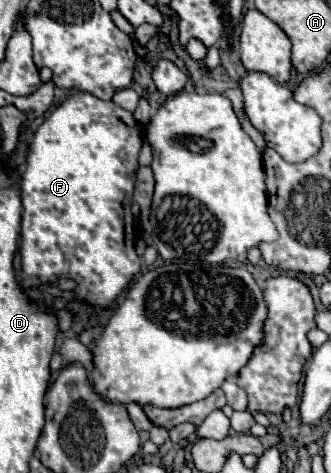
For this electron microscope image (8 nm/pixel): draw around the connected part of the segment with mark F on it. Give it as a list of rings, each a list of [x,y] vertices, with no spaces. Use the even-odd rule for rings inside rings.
[[[81,92],[77,96],[67,98],[59,108],[55,108],[51,112],[51,116],[37,128],[35,138],[29,146],[29,154],[27,154],[27,168],[21,174],[21,200],[23,200],[23,216],[21,216],[21,276],[19,282],[23,286],[35,286],[39,282],[53,282],[59,276],[67,276],[73,278],[77,282],[77,296],[79,300],[85,300],[89,304],[95,306],[107,306],[111,304],[121,292],[123,288],[133,280],[133,276],[139,272],[141,268],[141,260],[135,252],[135,222],[131,216],[131,202],[133,202],[133,182],[135,182],[135,172],[137,172],[137,156],[143,144],[143,136],[141,136],[141,126],[133,120],[133,114],[119,110],[121,106],[113,104],[111,100],[101,100],[95,98],[87,92]]]

